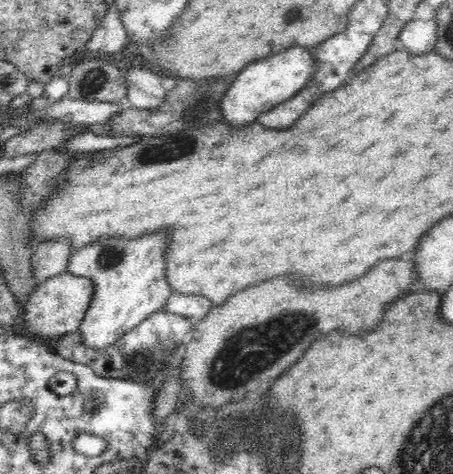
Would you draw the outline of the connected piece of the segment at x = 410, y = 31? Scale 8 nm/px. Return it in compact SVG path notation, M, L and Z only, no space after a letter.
M411 20L398 34L398 47L409 54L425 54L434 50L437 42L437 20Z

